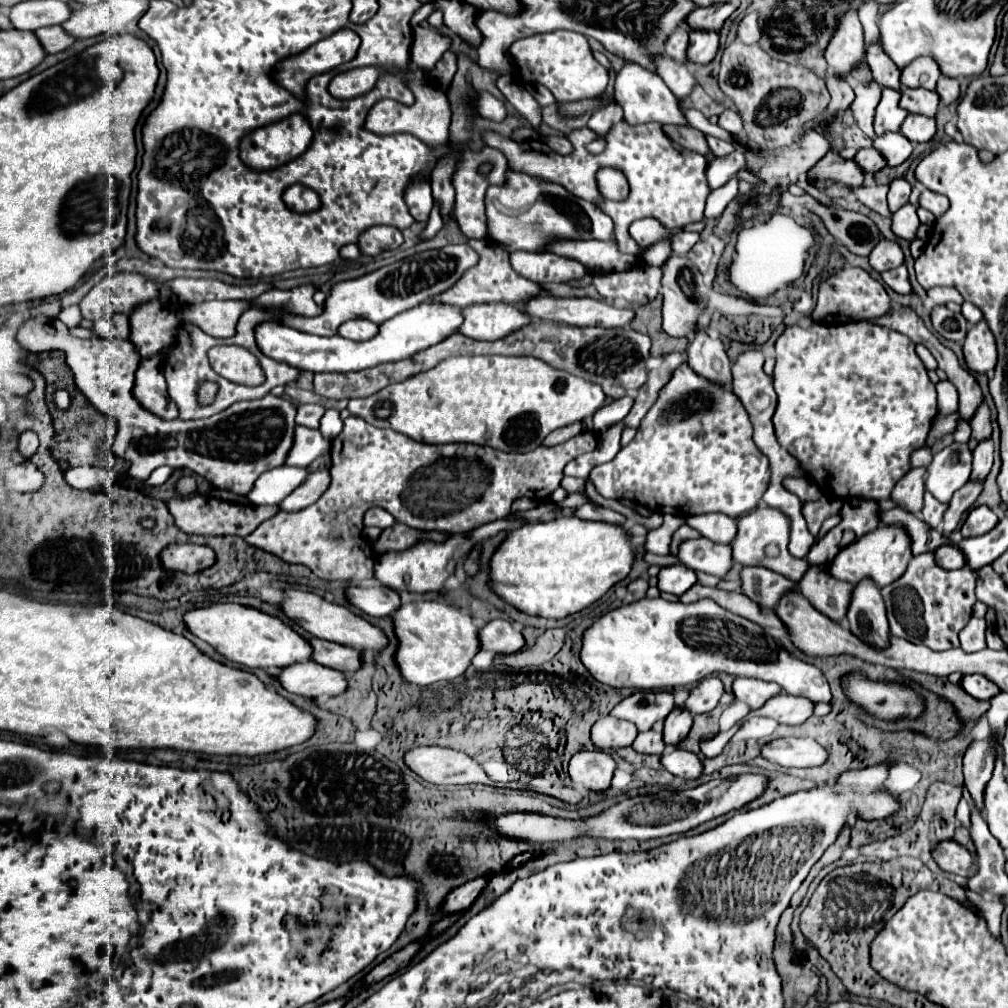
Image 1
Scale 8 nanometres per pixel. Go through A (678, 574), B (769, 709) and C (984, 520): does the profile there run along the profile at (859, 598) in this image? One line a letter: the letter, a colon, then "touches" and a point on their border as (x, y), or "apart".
A: apart
B: apart
C: apart

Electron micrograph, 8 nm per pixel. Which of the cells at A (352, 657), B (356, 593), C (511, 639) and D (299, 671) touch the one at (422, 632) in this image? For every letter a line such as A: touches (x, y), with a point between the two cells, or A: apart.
A: apart
B: touches (396, 610)
C: touches (479, 639)
D: apart

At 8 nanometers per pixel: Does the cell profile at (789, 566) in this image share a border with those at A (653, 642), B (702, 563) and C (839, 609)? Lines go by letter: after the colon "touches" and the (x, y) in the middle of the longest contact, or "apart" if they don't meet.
A: apart
B: touches (731, 553)
C: touches (803, 573)

